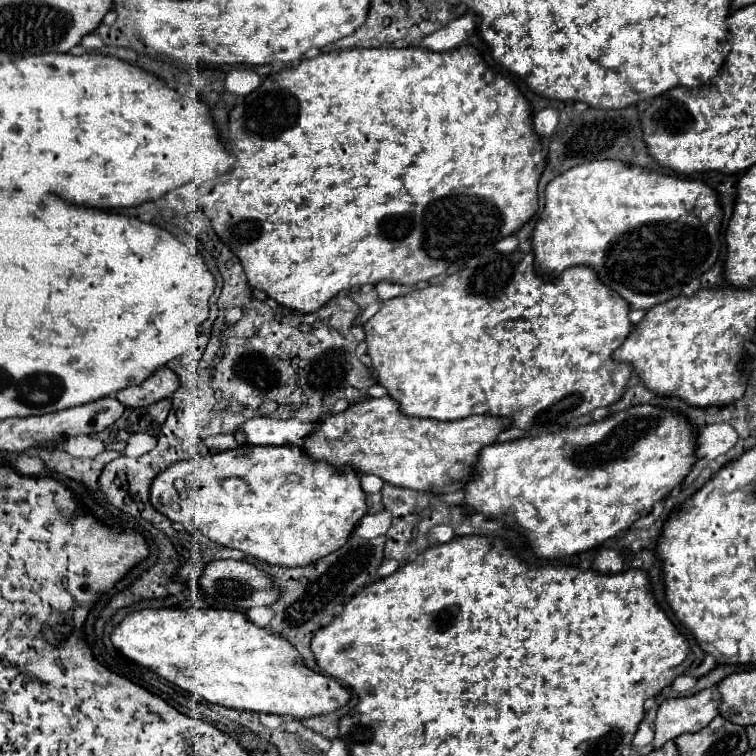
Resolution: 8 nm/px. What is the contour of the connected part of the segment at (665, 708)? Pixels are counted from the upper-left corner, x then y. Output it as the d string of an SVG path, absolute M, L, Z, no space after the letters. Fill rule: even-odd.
M718 685L702 689L690 697L666 699L658 707L654 747L660 749L666 741L672 741L682 733L696 733L704 729L716 715L720 715L720 703Z

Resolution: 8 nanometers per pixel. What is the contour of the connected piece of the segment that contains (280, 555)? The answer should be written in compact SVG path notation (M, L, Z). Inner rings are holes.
M240 445L236 449L178 461L152 481L150 503L170 521L182 523L190 533L206 535L224 547L240 549L254 559L280 567L310 565L328 553L334 553L350 539L356 523L368 513L366 493L362 491L360 475L354 469L336 469L328 461L312 459L296 445ZM176 481L184 481L184 489L178 489Z

